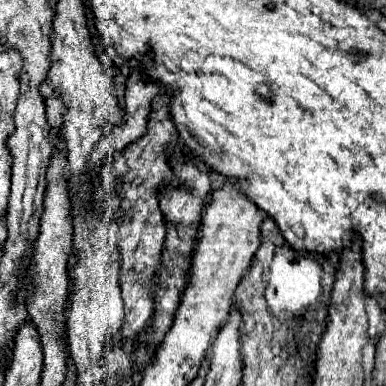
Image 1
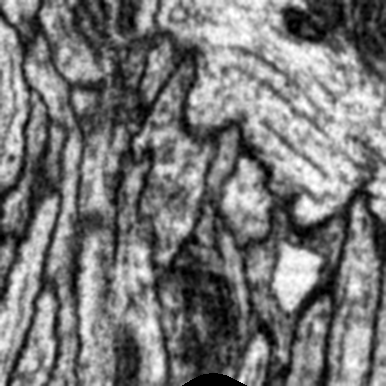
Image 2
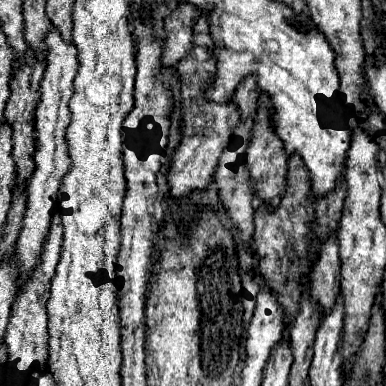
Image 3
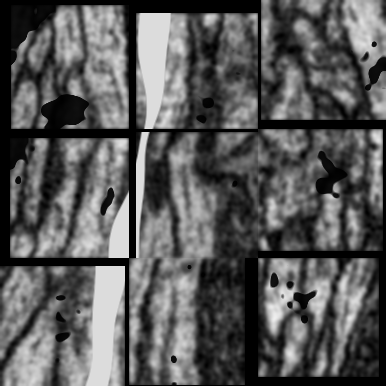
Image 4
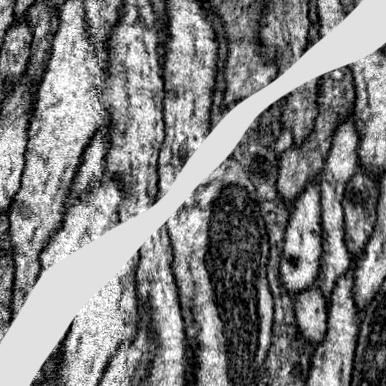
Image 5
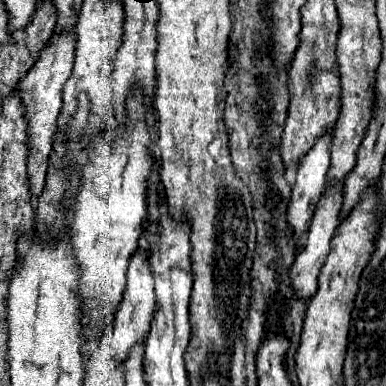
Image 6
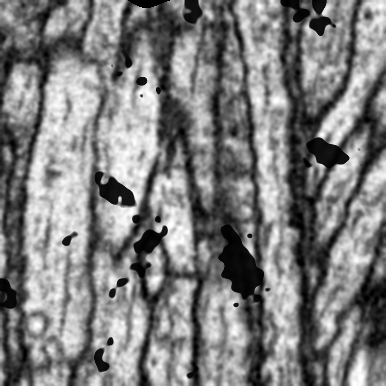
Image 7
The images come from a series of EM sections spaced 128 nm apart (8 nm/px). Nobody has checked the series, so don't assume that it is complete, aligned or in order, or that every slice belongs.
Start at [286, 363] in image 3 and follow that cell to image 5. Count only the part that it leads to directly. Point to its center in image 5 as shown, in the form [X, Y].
[311, 310]

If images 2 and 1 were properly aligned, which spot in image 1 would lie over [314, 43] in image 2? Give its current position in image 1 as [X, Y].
[318, 45]

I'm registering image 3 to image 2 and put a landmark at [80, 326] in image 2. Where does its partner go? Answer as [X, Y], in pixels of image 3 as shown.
[76, 326]

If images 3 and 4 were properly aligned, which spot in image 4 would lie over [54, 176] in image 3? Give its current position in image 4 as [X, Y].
[54, 188]

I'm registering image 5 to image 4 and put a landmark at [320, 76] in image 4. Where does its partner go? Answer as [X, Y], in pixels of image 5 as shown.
[311, 94]

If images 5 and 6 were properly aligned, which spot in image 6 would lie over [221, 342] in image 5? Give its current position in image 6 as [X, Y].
[207, 334]

